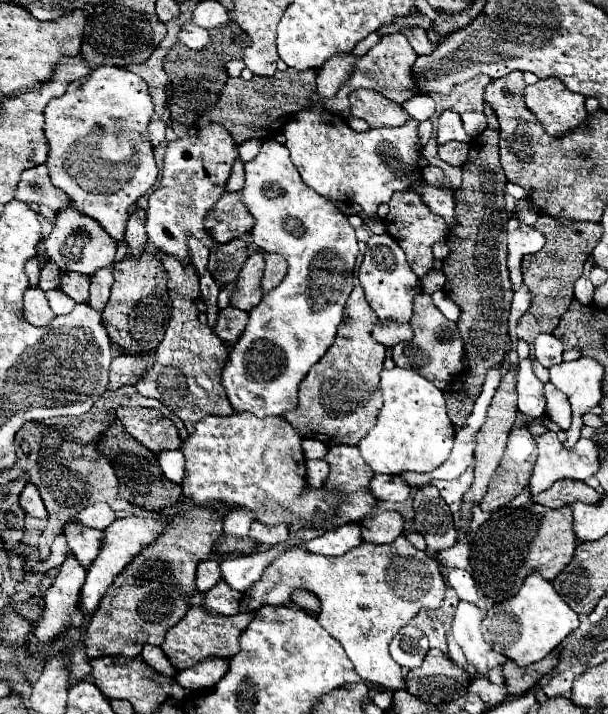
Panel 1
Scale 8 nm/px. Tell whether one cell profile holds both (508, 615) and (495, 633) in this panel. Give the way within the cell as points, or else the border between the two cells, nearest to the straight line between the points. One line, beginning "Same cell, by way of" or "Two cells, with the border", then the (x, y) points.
Same cell, by way of (503, 625)

